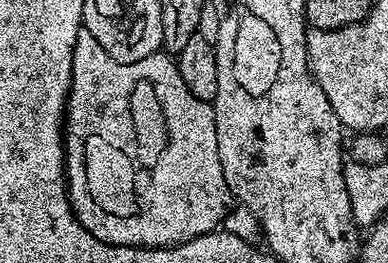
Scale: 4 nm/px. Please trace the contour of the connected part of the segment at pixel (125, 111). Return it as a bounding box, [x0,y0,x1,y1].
[65,26,233,247]

